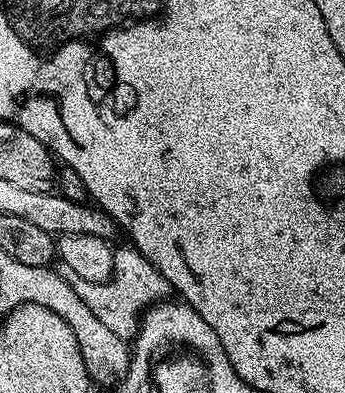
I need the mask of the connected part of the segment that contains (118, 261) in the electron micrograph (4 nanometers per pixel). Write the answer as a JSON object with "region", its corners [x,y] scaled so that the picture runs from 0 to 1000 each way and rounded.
{"region":[[[377,623],[333,631],[325,700],[301,720],[264,720],[235,707],[197,669],[183,664],[168,664],[154,677],[154,690],[214,738],[299,827],[368,868],[386,865],[397,847],[412,794],[438,776],[478,763],[496,743],[490,720],[452,690],[449,674]]]}

